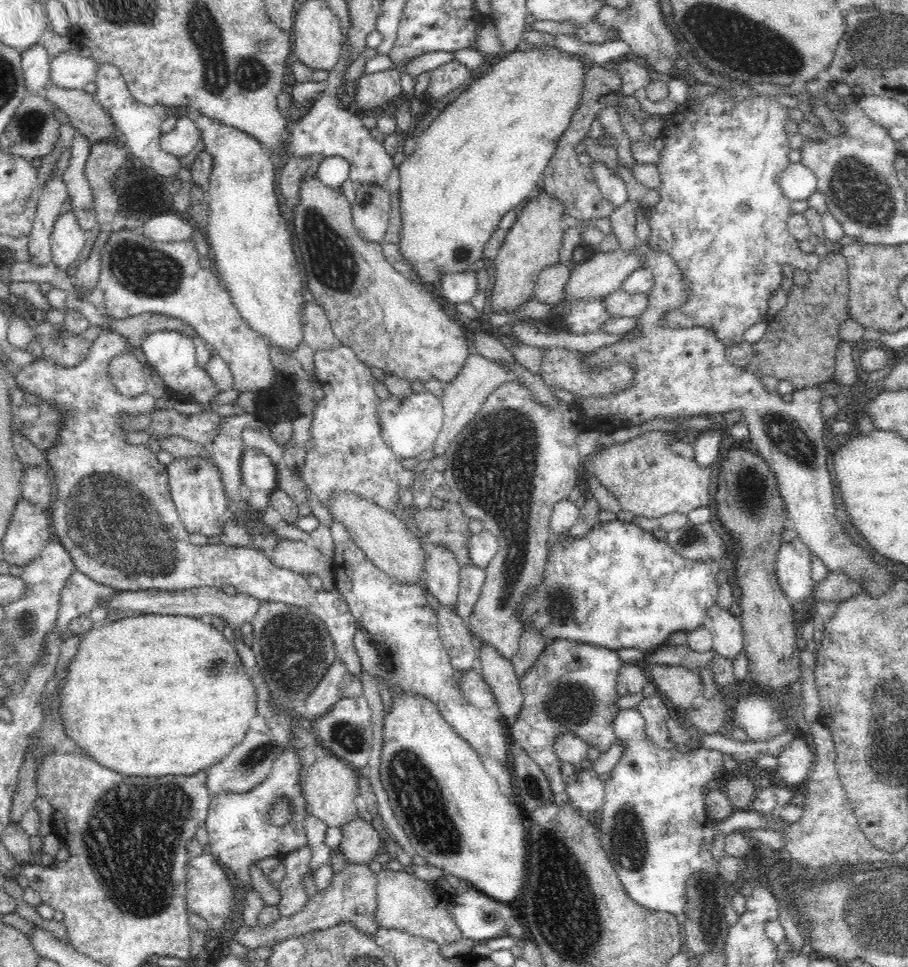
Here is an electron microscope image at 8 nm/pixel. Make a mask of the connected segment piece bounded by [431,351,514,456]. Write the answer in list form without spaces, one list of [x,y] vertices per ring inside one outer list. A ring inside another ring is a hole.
[[[474,351],[468,355],[464,366],[457,372],[456,378],[452,382],[443,384],[444,395],[441,398],[444,407],[443,426],[438,438],[431,446],[435,456],[444,456],[450,443],[476,418],[476,414],[480,412],[485,399],[508,379],[514,379],[512,370],[508,371],[506,367],[502,367],[502,365],[498,365],[498,363],[488,360]]]

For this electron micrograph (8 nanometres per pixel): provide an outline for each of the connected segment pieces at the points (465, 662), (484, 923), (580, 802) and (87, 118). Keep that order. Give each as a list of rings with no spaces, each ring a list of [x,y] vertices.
[[[439,604],[435,612],[442,643],[448,651],[456,675],[473,668],[479,649],[470,636],[467,620],[463,620],[450,607]]]
[[[473,888],[464,894],[451,893],[448,911],[463,937],[475,942],[502,935],[514,918],[508,904],[497,902]]]
[[[578,766],[573,777],[572,782],[564,788],[569,802],[585,818],[590,815],[596,817],[605,799],[605,783],[592,769],[584,770]]]
[[[48,82],[46,88],[44,88],[43,96],[48,101],[54,103],[54,106],[62,112],[66,113],[70,117],[70,122],[74,129],[79,129],[80,133],[84,137],[90,139],[92,144],[96,142],[110,142],[110,140],[117,140],[117,142],[125,142],[122,133],[118,130],[118,127],[114,125],[112,117],[108,115],[108,112],[104,111],[104,107],[96,101],[95,95],[88,94],[84,89],[80,90],[66,90],[65,88],[58,88]]]

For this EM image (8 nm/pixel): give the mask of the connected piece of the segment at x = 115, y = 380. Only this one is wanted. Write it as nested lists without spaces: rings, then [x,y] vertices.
[[[132,351],[115,356],[108,364],[112,385],[123,397],[136,398],[147,391],[145,369]]]

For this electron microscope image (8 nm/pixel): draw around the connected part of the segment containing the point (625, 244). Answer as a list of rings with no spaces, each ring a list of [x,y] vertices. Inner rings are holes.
[[[627,200],[622,206],[618,206],[612,210],[609,215],[613,232],[618,237],[622,251],[632,249],[636,244],[640,243],[640,239],[636,237],[636,209],[639,207],[638,202]]]

